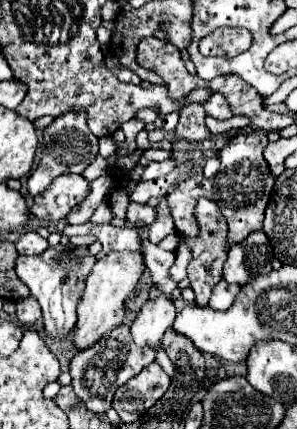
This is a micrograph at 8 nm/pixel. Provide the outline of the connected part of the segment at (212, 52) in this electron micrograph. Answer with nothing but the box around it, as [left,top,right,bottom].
[199,30,252,58]

